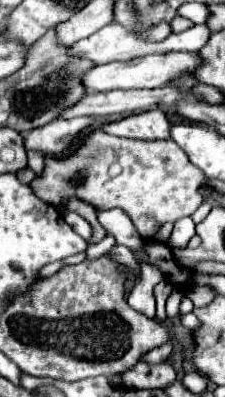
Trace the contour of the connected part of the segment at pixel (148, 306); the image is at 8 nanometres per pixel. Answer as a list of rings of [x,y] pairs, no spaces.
[[[142,275],[140,283],[134,285],[130,297],[128,297],[128,305],[134,307],[136,311],[144,313],[146,317],[154,317],[156,315],[156,301],[154,301],[154,295],[152,295],[152,289],[154,285],[158,283],[158,277],[156,275]]]

